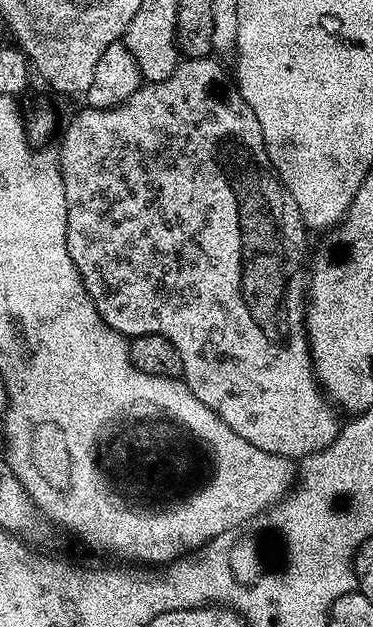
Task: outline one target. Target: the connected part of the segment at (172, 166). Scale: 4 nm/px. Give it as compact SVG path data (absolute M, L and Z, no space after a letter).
M211 57L183 59L169 79L140 85L129 99L125 99L125 103L117 107L83 107L63 133L63 142L57 148L57 160L65 187L69 259L73 259L85 291L97 307L99 318L128 339L141 335L161 335L169 339L169 343L177 347L177 355L181 355L182 380L187 382L193 395L237 435L241 435L245 443L253 443L253 447L261 447L261 451L269 451L269 455L292 459L302 459L329 447L329 443L337 439L341 420L336 406L328 401L315 379L311 348L307 342L305 310L309 284L309 230L301 219L301 211L297 211L297 203L293 203L293 195L289 195L282 179L275 174L273 163L265 151L261 123L257 123L257 115L253 115L253 107L245 103L228 70L226 73Z

